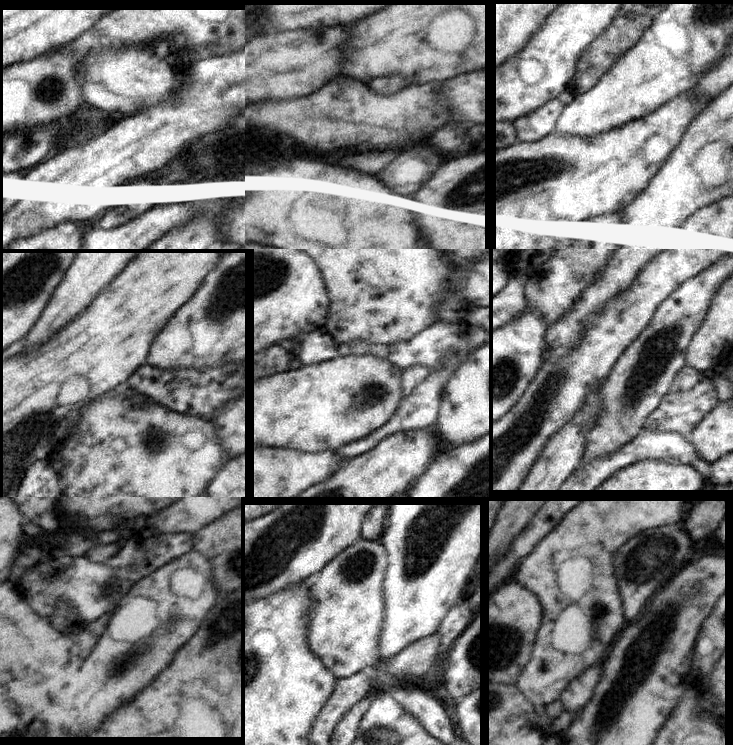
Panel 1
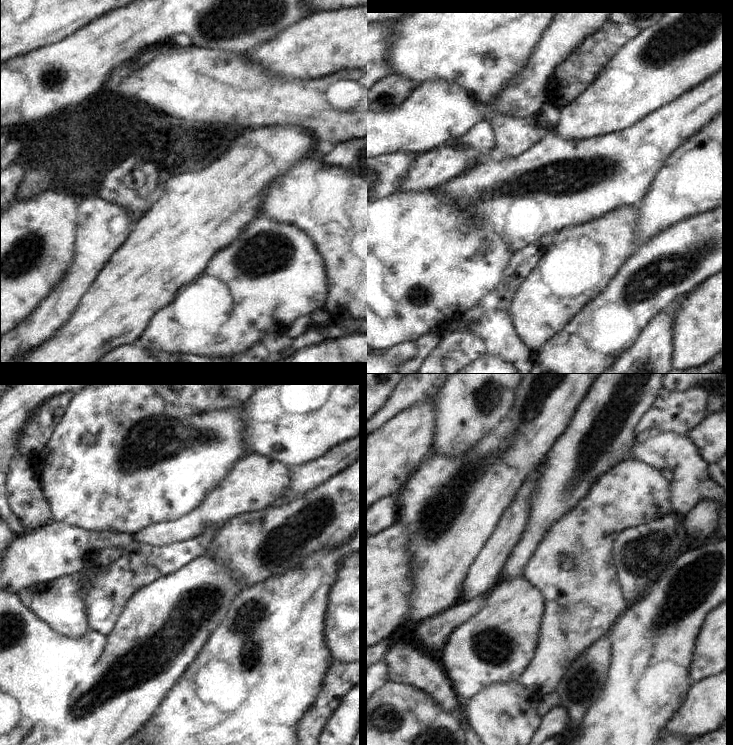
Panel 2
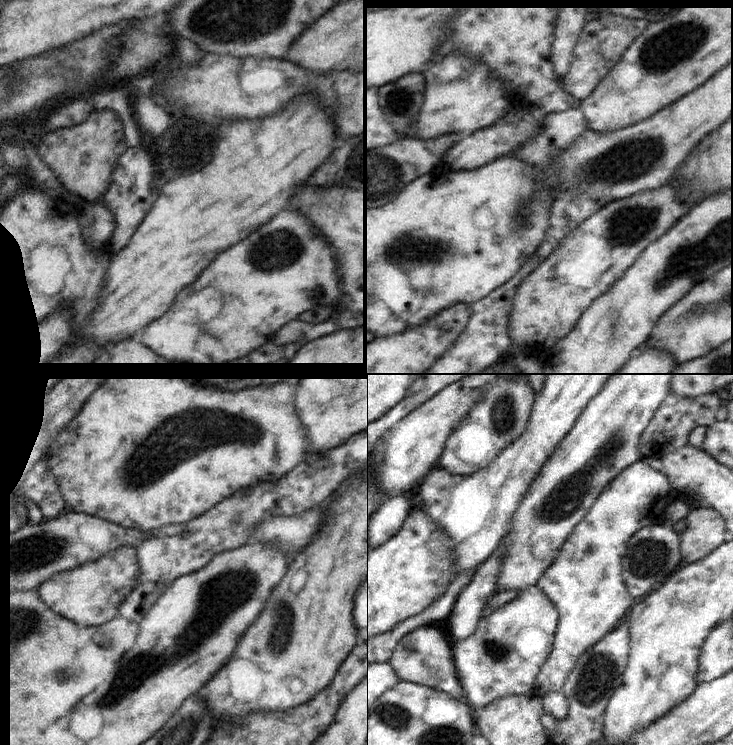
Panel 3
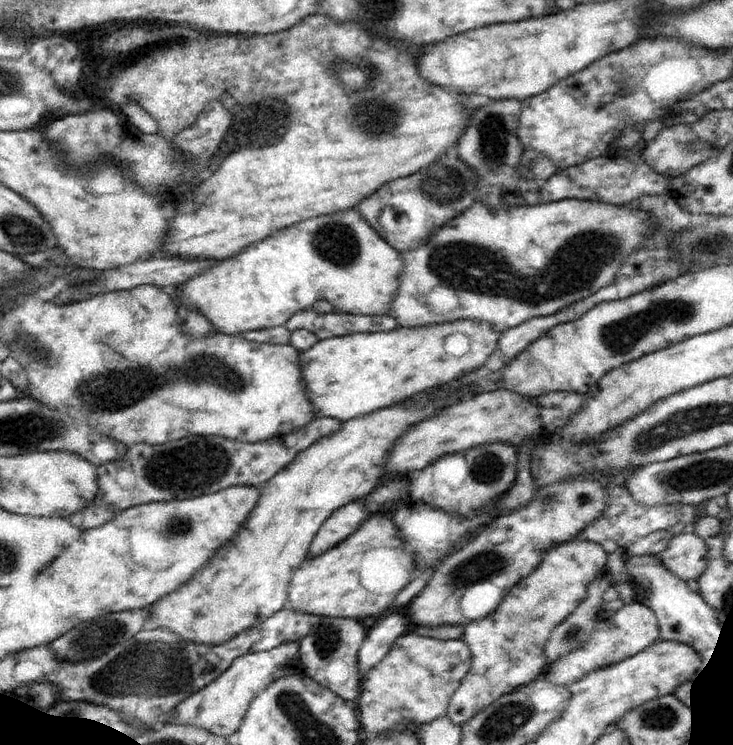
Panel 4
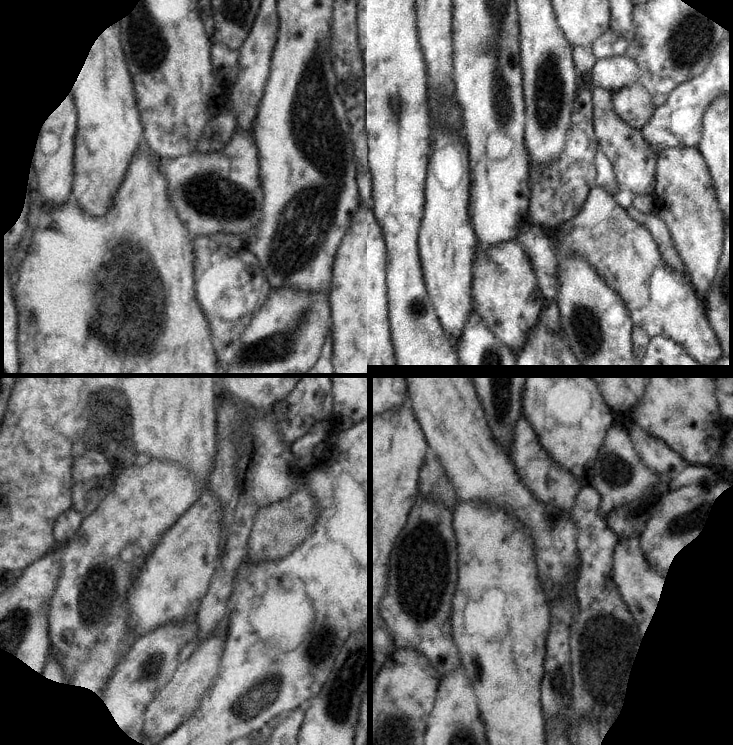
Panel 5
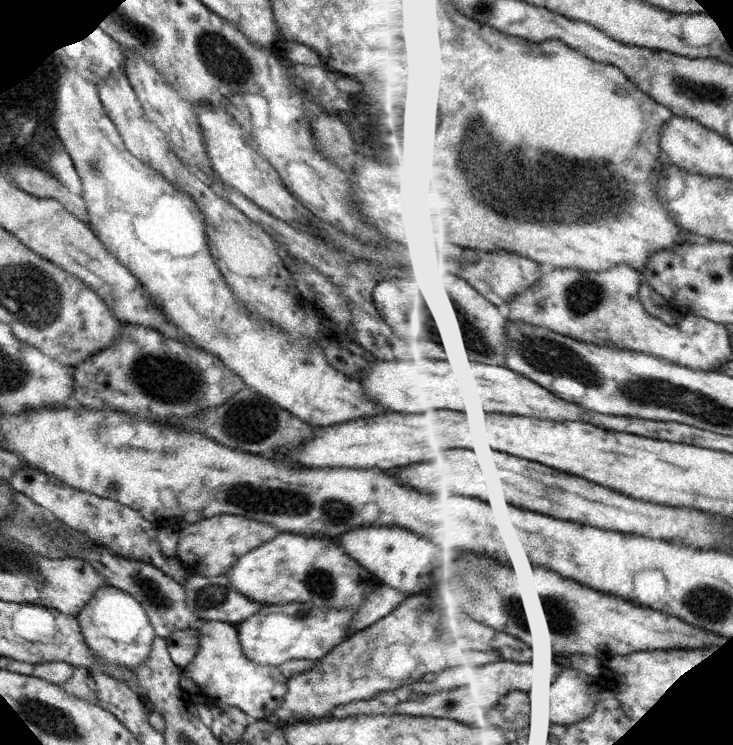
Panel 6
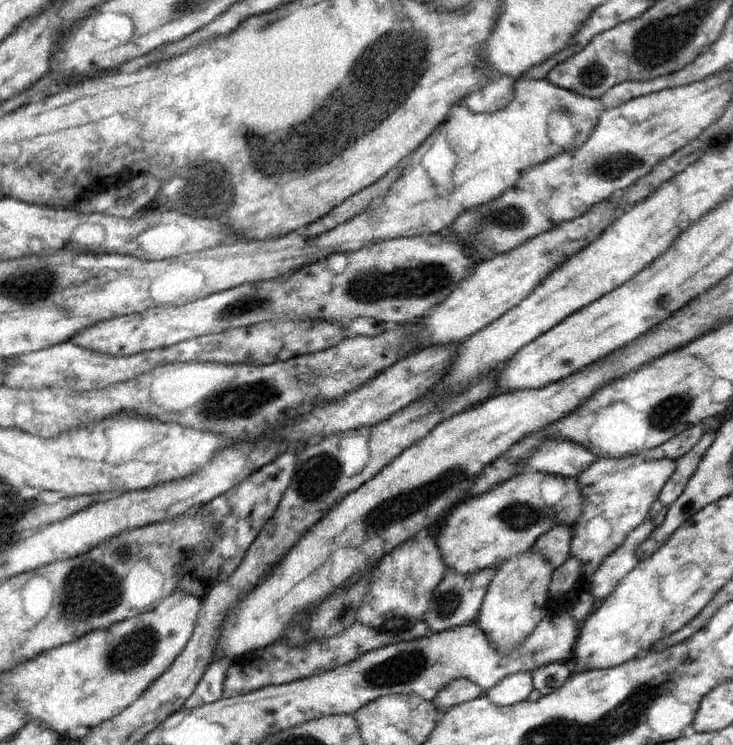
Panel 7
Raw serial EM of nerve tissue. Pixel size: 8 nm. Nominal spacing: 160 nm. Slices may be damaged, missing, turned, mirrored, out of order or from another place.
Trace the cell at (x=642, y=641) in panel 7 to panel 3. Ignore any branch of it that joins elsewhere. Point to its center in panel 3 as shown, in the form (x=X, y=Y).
(x=706, y=530)

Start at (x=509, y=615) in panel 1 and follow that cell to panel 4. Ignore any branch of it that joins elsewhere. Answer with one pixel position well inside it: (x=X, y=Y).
(x=412, y=687)

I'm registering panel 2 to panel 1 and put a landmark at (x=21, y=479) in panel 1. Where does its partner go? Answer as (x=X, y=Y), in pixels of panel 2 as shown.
(x=12, y=471)

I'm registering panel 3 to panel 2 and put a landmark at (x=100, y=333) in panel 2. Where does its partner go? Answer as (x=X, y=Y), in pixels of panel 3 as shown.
(x=96, y=334)

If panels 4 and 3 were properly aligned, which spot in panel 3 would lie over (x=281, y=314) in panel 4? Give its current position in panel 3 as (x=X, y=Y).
(x=263, y=334)

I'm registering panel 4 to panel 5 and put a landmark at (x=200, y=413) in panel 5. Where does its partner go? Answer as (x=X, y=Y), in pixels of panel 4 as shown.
(x=290, y=220)

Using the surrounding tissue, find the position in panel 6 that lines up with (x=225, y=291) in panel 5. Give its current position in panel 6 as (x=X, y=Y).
(x=498, y=267)

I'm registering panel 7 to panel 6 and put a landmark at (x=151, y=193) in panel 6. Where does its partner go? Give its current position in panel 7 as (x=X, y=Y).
(x=85, y=435)

